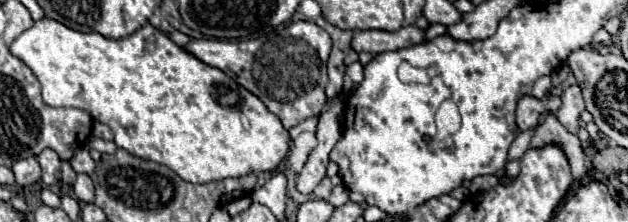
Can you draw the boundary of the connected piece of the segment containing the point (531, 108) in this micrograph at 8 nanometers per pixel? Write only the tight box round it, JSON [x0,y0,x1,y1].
[516,94,560,130]

